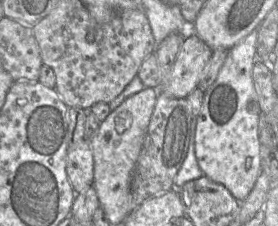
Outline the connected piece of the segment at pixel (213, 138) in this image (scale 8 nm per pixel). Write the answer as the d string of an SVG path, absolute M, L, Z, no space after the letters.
M258 27L228 51L216 80L205 91L196 120L195 154L200 169L213 182L224 185L243 202L262 171L259 140L260 105L253 81Z

